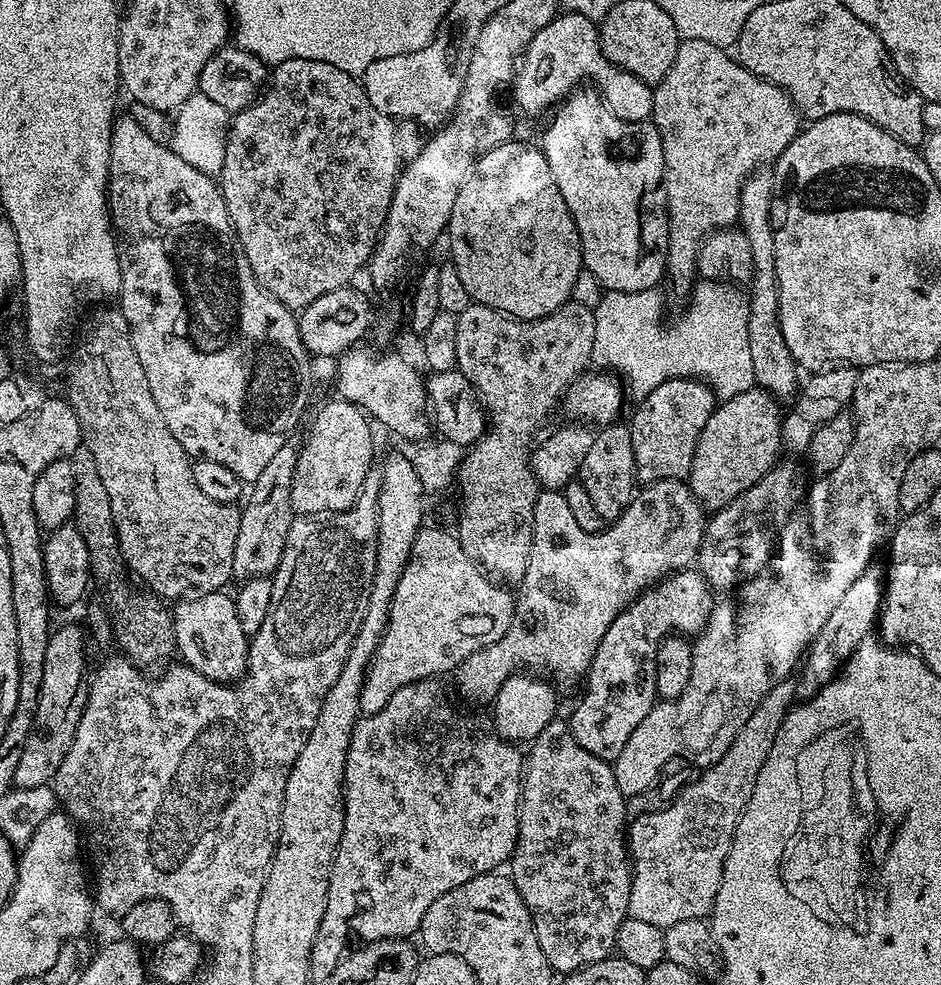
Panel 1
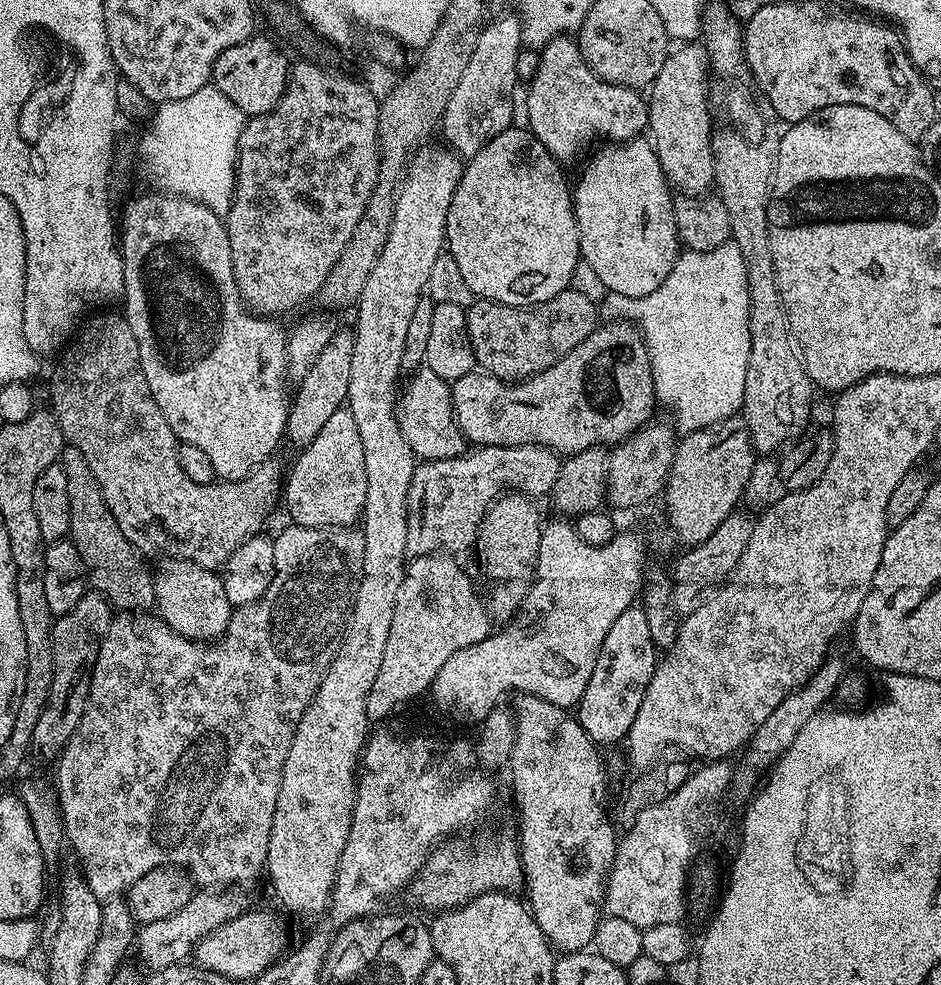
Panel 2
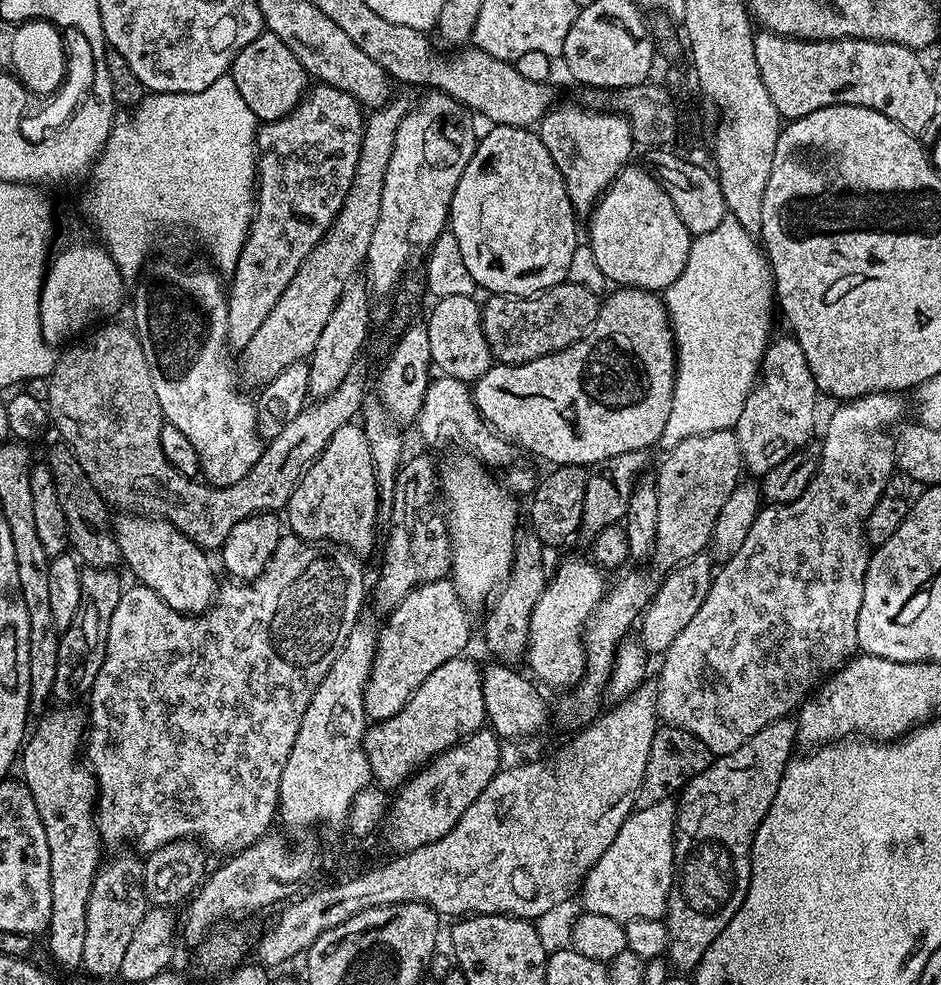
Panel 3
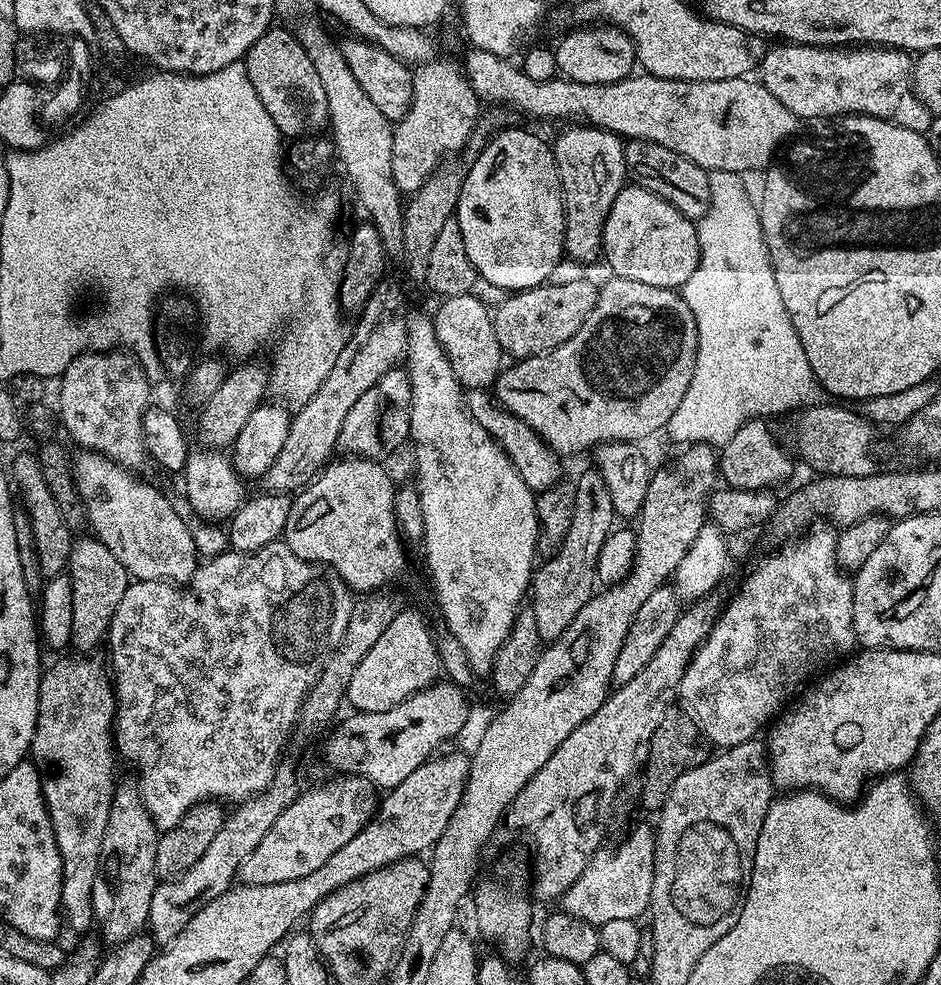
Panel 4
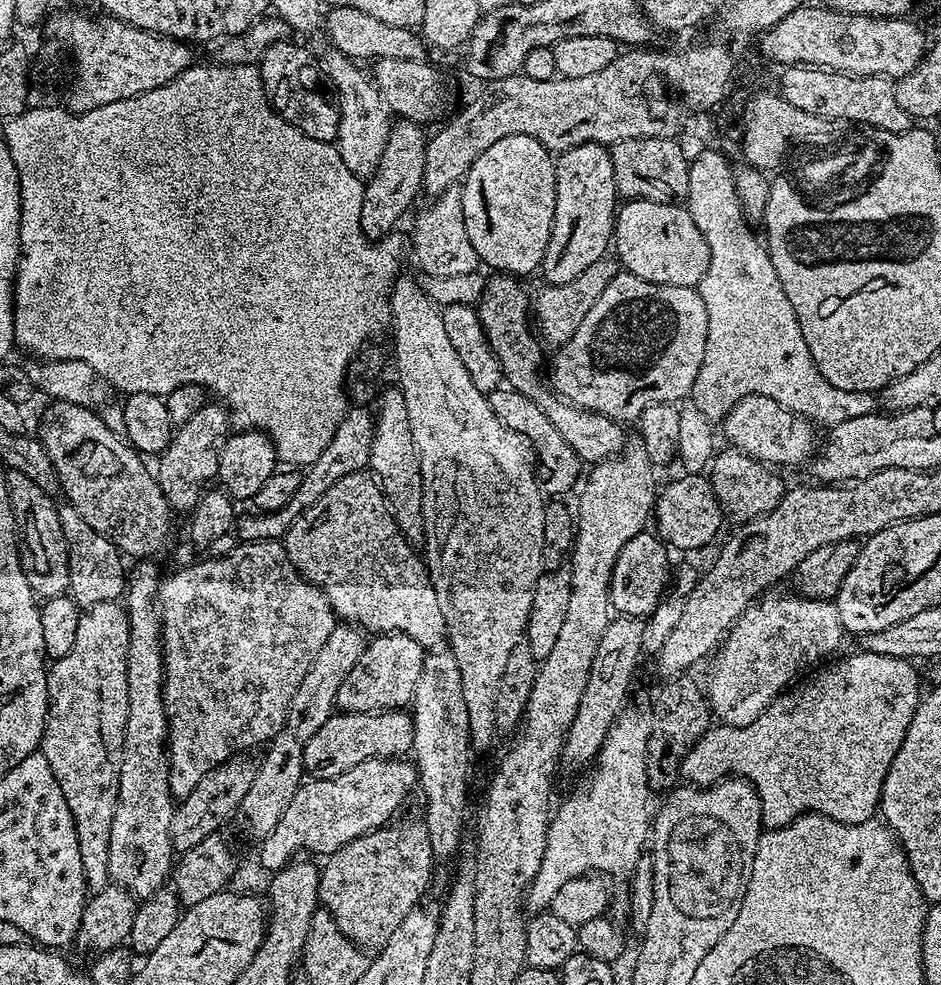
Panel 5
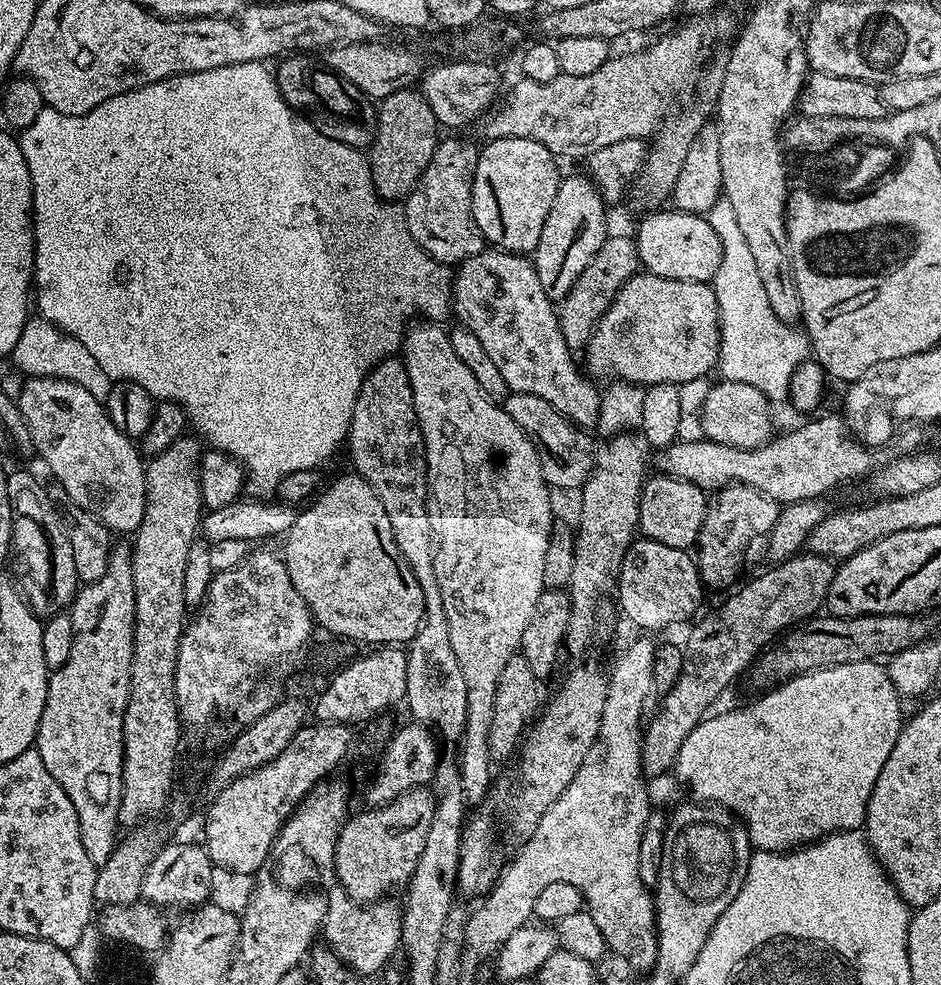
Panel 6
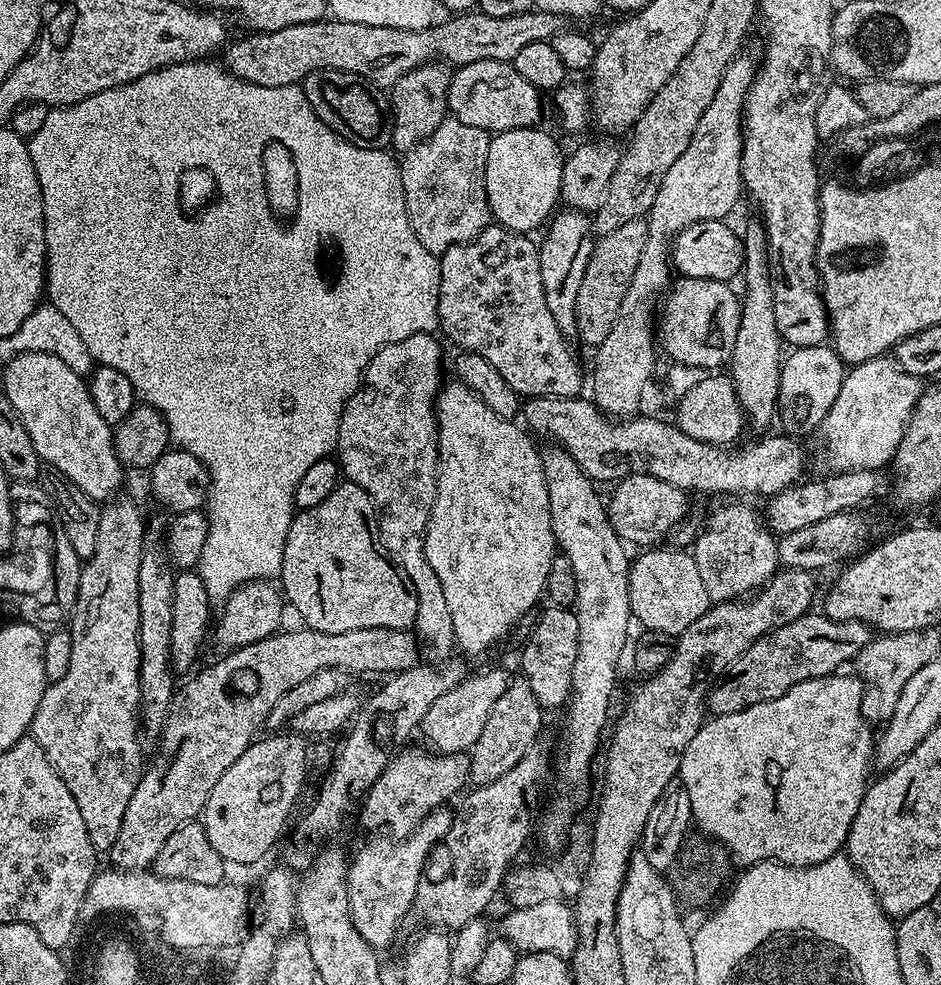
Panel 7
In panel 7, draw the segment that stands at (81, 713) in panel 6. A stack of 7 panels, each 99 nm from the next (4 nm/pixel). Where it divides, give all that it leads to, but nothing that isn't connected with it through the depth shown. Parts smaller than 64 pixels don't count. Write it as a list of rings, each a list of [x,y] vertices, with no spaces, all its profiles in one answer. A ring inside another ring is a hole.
[[[113,499],[105,503],[100,510],[98,522],[98,542],[94,542],[94,554],[81,567],[80,585],[78,586],[78,598],[76,606],[70,613],[70,631],[74,642],[74,651],[70,657],[70,670],[66,670],[66,678],[49,684],[42,694],[42,702],[38,702],[38,710],[32,719],[30,729],[31,739],[42,746],[50,766],[66,782],[66,790],[74,794],[74,802],[78,802],[78,810],[82,810],[82,822],[86,822],[86,834],[90,834],[90,842],[96,848],[97,853],[104,854],[111,849],[114,838],[118,838],[118,830],[122,830],[122,818],[126,814],[126,806],[130,806],[130,798],[138,786],[141,776],[144,775],[146,759],[140,749],[140,736],[142,737],[142,721],[140,719],[140,614],[138,608],[138,572],[142,566],[142,558],[146,551],[144,544],[144,516],[140,508],[132,500]]]

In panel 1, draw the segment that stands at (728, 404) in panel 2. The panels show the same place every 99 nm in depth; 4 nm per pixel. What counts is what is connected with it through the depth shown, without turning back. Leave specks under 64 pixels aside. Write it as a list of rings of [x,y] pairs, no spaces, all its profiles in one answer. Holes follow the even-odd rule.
[[[701,279],[699,283],[691,289],[693,292],[688,300],[688,309],[673,324],[668,325],[664,325],[664,296],[659,287],[647,288],[641,292],[603,293],[594,309],[594,350],[591,363],[597,369],[619,374],[629,401],[644,400],[646,394],[654,390],[654,386],[662,386],[664,380],[671,380],[674,376],[704,381],[721,401],[734,398],[734,394],[742,394],[756,384],[754,358],[750,358],[745,293],[739,287],[719,280]]]

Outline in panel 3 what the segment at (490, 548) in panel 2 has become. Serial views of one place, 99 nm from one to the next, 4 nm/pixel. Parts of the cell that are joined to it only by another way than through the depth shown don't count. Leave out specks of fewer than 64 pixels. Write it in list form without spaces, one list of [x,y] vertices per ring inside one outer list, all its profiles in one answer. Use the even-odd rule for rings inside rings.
[[[533,534],[521,535],[516,541],[516,553],[508,579],[495,593],[488,617],[484,620],[484,640],[493,652],[497,661],[505,665],[515,665],[515,660],[523,661],[528,650],[528,635],[530,634],[530,618],[534,606],[538,606],[538,598],[542,598],[544,587],[550,579],[549,569],[544,569],[545,545]]]

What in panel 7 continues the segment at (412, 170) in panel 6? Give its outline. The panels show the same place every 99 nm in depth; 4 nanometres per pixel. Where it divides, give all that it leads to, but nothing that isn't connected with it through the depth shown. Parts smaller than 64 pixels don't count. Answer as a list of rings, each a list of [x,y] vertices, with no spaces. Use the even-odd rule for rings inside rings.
[[[433,62],[424,64],[420,68],[416,68],[410,74],[406,74],[402,78],[398,78],[398,82],[392,85],[390,89],[390,107],[392,110],[392,143],[391,147],[397,153],[405,154],[409,152],[418,142],[422,142],[430,134],[434,134],[434,130],[438,130],[438,126],[449,115],[448,110],[448,87],[452,81],[452,72],[449,65],[443,62]]]

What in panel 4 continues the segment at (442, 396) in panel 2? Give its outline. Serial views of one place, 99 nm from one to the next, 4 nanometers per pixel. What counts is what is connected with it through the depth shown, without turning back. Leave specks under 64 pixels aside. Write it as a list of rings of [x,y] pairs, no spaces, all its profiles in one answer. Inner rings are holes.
[[[469,388],[463,393],[463,397],[468,413],[475,418],[478,426],[482,426],[482,430],[492,435],[492,439],[508,455],[514,470],[518,470],[522,482],[526,482],[526,486],[533,494],[542,493],[558,483],[561,479],[561,461],[557,453],[553,452],[552,447],[533,428],[526,426],[522,418],[510,414],[501,404],[495,403],[493,393],[487,388]]]

